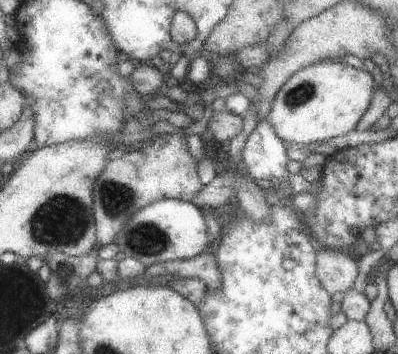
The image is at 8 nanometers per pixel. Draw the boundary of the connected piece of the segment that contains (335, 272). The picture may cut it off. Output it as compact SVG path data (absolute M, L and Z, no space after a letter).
M317 246L316 277L330 295L345 292L358 277L358 261L348 252L328 251Z

